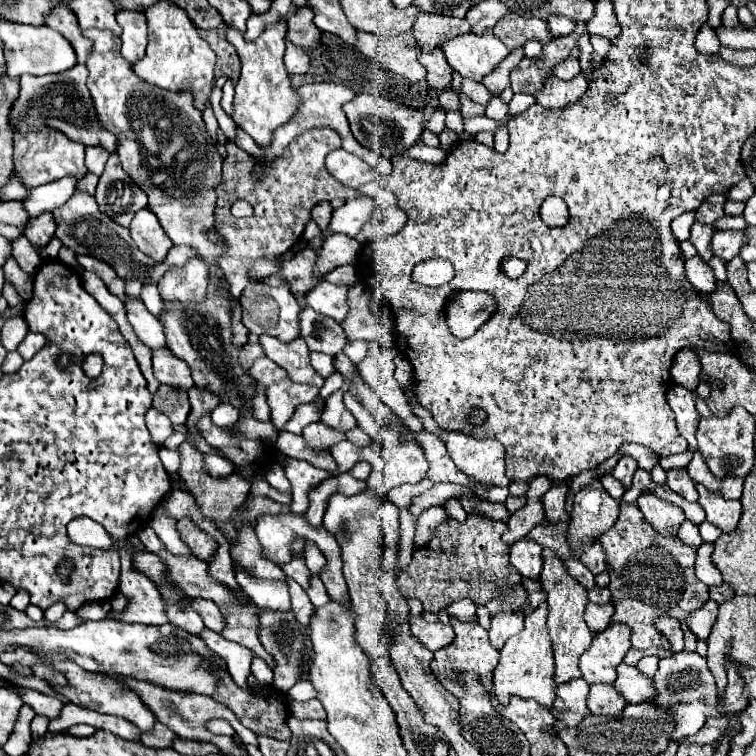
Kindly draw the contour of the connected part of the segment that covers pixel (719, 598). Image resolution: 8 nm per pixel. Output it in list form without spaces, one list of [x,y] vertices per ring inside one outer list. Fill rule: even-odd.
[[[724,582],[723,584],[719,585],[719,587],[711,587],[711,589],[709,589],[709,595],[711,595],[711,599],[713,599],[713,601],[723,603],[732,598],[733,591],[729,585]]]

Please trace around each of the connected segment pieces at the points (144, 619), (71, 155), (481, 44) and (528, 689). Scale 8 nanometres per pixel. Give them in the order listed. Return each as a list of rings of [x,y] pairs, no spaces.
[[[121,549],[121,585],[119,591],[127,597],[127,609],[123,613],[119,613],[119,617],[115,617],[113,613],[109,615],[115,621],[123,621],[123,623],[143,623],[143,625],[165,625],[167,623],[167,613],[163,611],[163,599],[159,595],[159,591],[155,589],[155,585],[151,581],[147,581],[145,575],[137,573],[131,569],[131,555]]]
[[[43,127],[39,131],[27,133],[27,135],[15,135],[13,177],[19,177],[21,183],[25,185],[25,189],[33,189],[43,183],[57,181],[61,177],[81,179],[87,175],[87,167],[83,163],[83,151],[85,151],[85,147],[81,143],[69,141],[63,133],[49,129],[49,127]]]
[[[491,29],[483,35],[467,33],[441,45],[449,65],[461,73],[461,77],[481,83],[509,53],[509,49],[495,37]]]
[[[541,601],[539,607],[525,617],[525,631],[517,633],[503,645],[499,665],[493,671],[493,691],[499,703],[505,705],[511,695],[523,699],[535,699],[545,707],[551,707],[551,703],[555,701],[555,681],[553,681],[555,661],[545,619],[547,619],[547,603]]]

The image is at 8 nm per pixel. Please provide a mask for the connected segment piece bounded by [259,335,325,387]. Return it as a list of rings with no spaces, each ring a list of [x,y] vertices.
[[[261,335],[259,339],[265,355],[271,361],[275,361],[279,367],[283,367],[293,381],[323,387],[325,379],[313,369],[309,361],[311,351],[307,349],[307,343],[301,337],[297,337],[291,343],[283,343],[271,335]]]

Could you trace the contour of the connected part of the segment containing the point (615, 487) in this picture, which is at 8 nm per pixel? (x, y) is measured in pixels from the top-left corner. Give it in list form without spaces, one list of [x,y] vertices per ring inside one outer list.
[[[603,475],[603,477],[601,477],[601,483],[603,483],[603,487],[607,489],[607,493],[609,493],[613,499],[621,499],[621,497],[623,497],[623,493],[625,493],[623,483],[615,481],[615,477],[611,477],[611,475]]]

